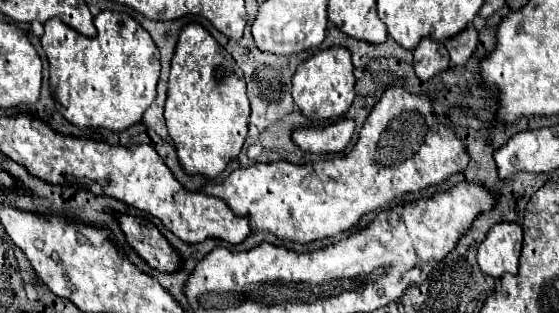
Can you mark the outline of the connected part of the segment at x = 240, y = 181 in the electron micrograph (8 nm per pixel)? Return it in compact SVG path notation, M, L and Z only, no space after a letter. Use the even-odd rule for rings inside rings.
M390 87L374 105L360 131L358 143L348 155L328 161L314 161L308 165L292 165L288 161L254 163L246 169L236 169L220 184L207 183L203 191L222 199L238 217L246 217L252 233L272 233L282 241L306 245L316 239L326 239L348 231L358 225L362 215L388 205L404 193L420 193L430 185L440 185L450 175L464 171L466 165L468 153L464 151L462 141L452 133L452 129L434 117L432 101L426 95L412 95L402 87Z

